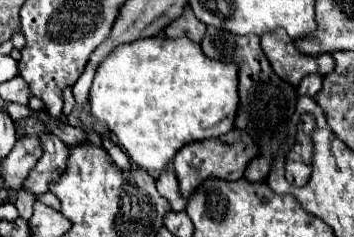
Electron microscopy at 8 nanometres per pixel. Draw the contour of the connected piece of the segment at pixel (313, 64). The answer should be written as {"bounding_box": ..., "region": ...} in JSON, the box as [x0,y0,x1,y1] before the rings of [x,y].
{"bounding_box":[262,31,334,87],"region":[[[276,31],[274,35],[262,35],[262,51],[270,59],[272,69],[278,77],[286,79],[288,83],[294,83],[294,87],[302,81],[302,77],[316,73],[316,75],[330,75],[334,71],[334,59],[332,55],[302,55],[296,47],[296,43],[284,33]]]}

